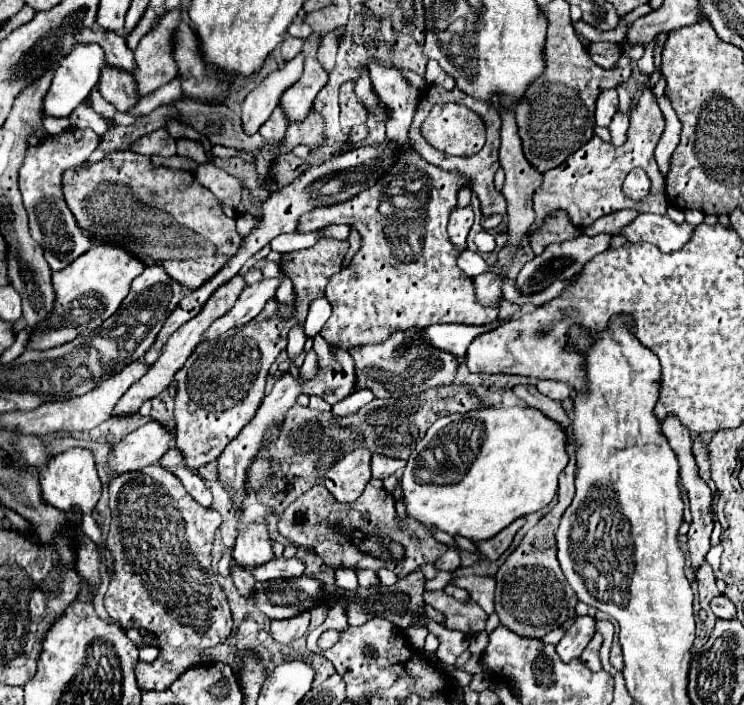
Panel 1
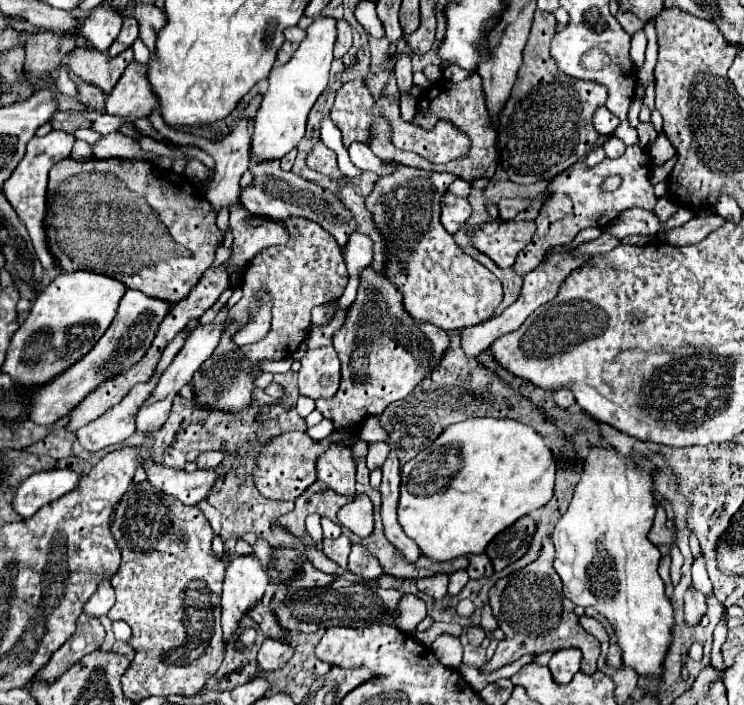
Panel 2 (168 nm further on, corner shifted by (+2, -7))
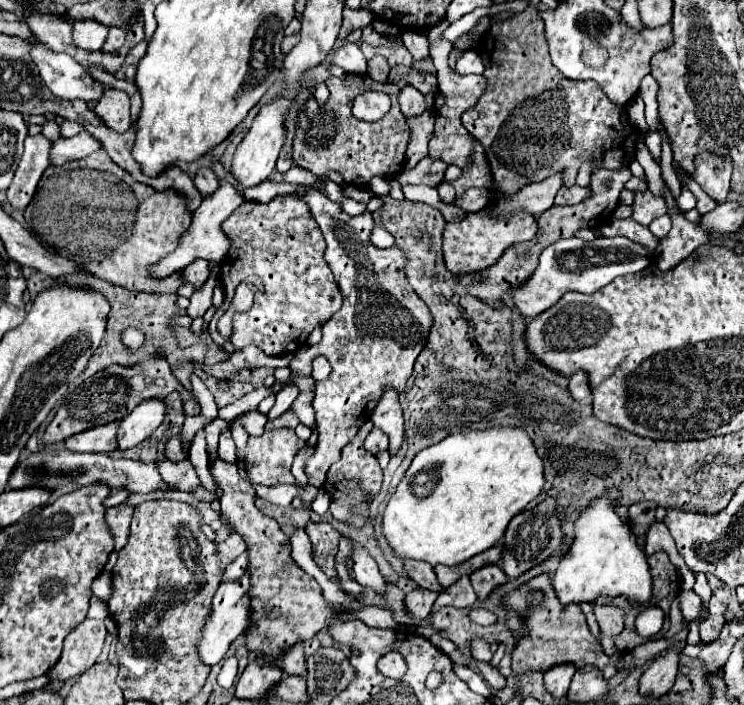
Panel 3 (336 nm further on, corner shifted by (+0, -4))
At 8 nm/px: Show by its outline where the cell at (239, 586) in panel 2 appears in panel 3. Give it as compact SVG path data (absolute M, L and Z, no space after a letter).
M246 571L240 579L236 581L226 581L226 583L220 583L216 595L214 595L214 601L212 601L212 617L210 617L210 623L206 623L206 629L204 629L204 635L198 643L198 651L200 651L200 659L206 663L206 665L216 665L218 661L224 659L230 643L246 631L246 627L250 627L250 617L252 617L252 599L250 599L250 573Z

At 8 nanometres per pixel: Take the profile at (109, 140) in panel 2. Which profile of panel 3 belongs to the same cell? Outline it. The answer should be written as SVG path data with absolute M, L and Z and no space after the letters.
M82 131L70 139L58 139L54 141L54 147L50 151L50 159L52 165L62 165L66 161L74 161L74 159L84 159L96 151L102 151L102 143L92 137L88 131Z

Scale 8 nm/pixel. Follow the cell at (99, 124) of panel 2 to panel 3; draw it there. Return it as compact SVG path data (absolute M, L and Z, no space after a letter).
M62 121L62 123L60 123L60 133L62 133L62 137L74 137L74 135L78 135L80 131L84 131L84 127L82 127L80 123L76 123L76 121Z

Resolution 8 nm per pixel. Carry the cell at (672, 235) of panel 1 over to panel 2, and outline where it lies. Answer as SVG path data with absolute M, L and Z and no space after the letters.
M706 214L706 216L694 216L692 220L688 220L686 224L662 232L660 240L672 246L688 246L688 244L696 244L700 240L704 240L710 232L718 230L726 220L720 218L718 214Z

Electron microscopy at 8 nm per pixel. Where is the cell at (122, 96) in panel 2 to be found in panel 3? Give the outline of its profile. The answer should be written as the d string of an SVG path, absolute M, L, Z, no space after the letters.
M108 89L98 101L98 105L94 107L94 111L114 131L126 131L128 127L132 127L130 125L130 95L126 91Z

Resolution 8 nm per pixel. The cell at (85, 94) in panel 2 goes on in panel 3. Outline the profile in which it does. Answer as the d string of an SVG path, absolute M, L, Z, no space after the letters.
M32 43L30 53L34 55L34 63L40 71L42 81L60 99L82 99L90 103L100 101L100 97L104 95L104 85L94 81L86 73L86 67L76 63L72 57L54 53L42 43Z

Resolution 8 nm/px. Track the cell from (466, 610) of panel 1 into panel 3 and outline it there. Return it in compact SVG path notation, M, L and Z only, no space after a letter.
M474 639L474 641L472 641L472 657L474 657L476 661L490 661L490 659L492 659L492 651L490 651L488 641L484 641L484 639Z

